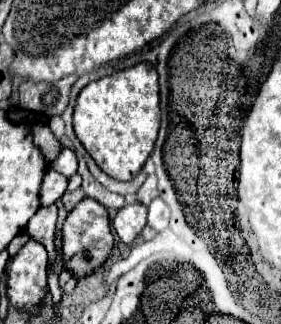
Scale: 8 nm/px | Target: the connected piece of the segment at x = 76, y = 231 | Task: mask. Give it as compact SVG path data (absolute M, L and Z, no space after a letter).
M83 198L67 216L63 224L63 248L61 248L61 262L65 270L71 270L73 278L85 278L93 274L99 266L103 266L113 250L113 234L107 210L93 198Z

